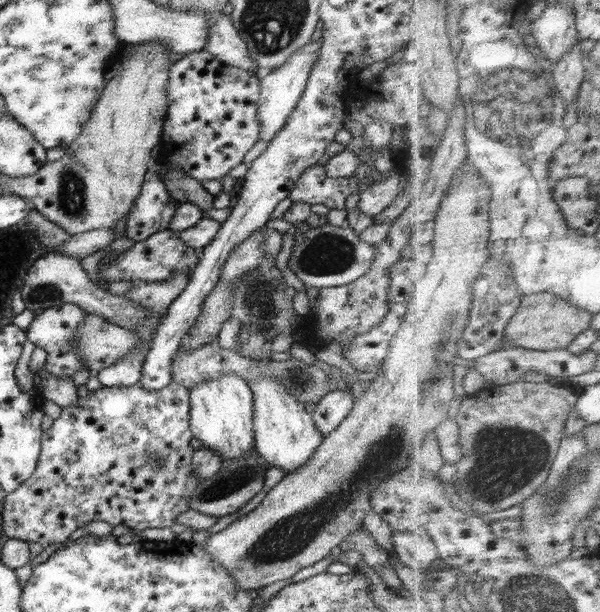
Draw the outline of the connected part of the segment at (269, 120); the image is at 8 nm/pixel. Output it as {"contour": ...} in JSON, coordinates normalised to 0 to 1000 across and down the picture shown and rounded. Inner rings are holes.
{"contour":[[[535,65],[518,67],[515,72],[508,72],[505,78],[498,78],[495,85],[485,88],[472,105],[440,118],[432,123],[435,155],[428,167],[430,175],[430,203],[433,206],[432,230],[448,234],[468,209],[473,209],[478,196],[483,193],[485,183],[490,183],[498,162],[508,147],[515,119],[528,93],[532,93],[532,77],[535,77]]]}

